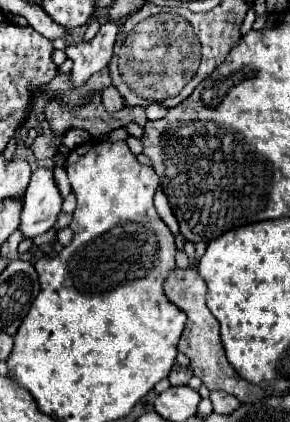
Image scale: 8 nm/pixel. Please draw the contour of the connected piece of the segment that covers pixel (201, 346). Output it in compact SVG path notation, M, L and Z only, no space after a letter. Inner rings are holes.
M195 244L195 258L193 258L193 262L189 262L187 268L173 268L173 272L163 282L163 294L167 296L167 300L177 304L179 310L183 310L187 314L187 324L185 324L183 336L181 336L181 340L177 344L177 350L191 358L193 374L199 376L201 382L207 384L209 390L223 390L227 394L237 396L241 402L257 402L257 400L265 398L265 392L259 386L253 386L251 382L243 380L235 372L235 368L231 368L231 364L225 358L223 344L221 344L219 322L207 310L207 304L205 304L205 294L207 294L205 280L197 272L197 262L201 260L205 248L207 248L207 244Z

